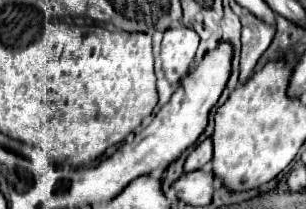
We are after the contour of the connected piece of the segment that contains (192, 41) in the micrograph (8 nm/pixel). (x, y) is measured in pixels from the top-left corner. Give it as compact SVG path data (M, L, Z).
M174 25L164 31L160 57L164 75L172 85L178 85L186 77L190 63L194 61L196 49L198 49L198 35L192 29L184 25Z

